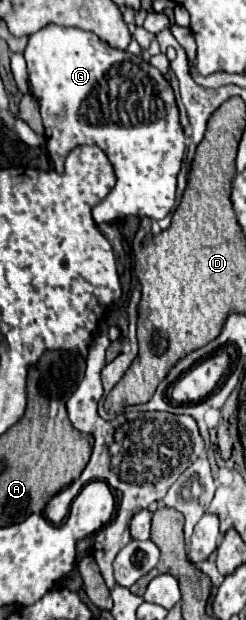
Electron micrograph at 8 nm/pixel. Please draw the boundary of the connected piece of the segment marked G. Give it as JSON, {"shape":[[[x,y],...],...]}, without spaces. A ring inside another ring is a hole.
{"shape":[[[55,24],[29,36],[25,60],[55,172],[63,172],[65,158],[81,144],[99,146],[115,170],[115,186],[91,210],[95,224],[127,216],[165,218],[175,206],[177,174],[185,156],[185,134],[165,76],[141,56],[115,50],[93,32]]]}

